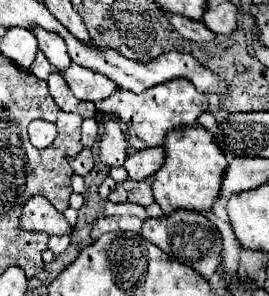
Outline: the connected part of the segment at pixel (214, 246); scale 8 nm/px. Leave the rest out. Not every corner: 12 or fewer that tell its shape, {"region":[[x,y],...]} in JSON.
{"region":[[195,210],[147,218],[141,236],[209,280],[223,240]]}

